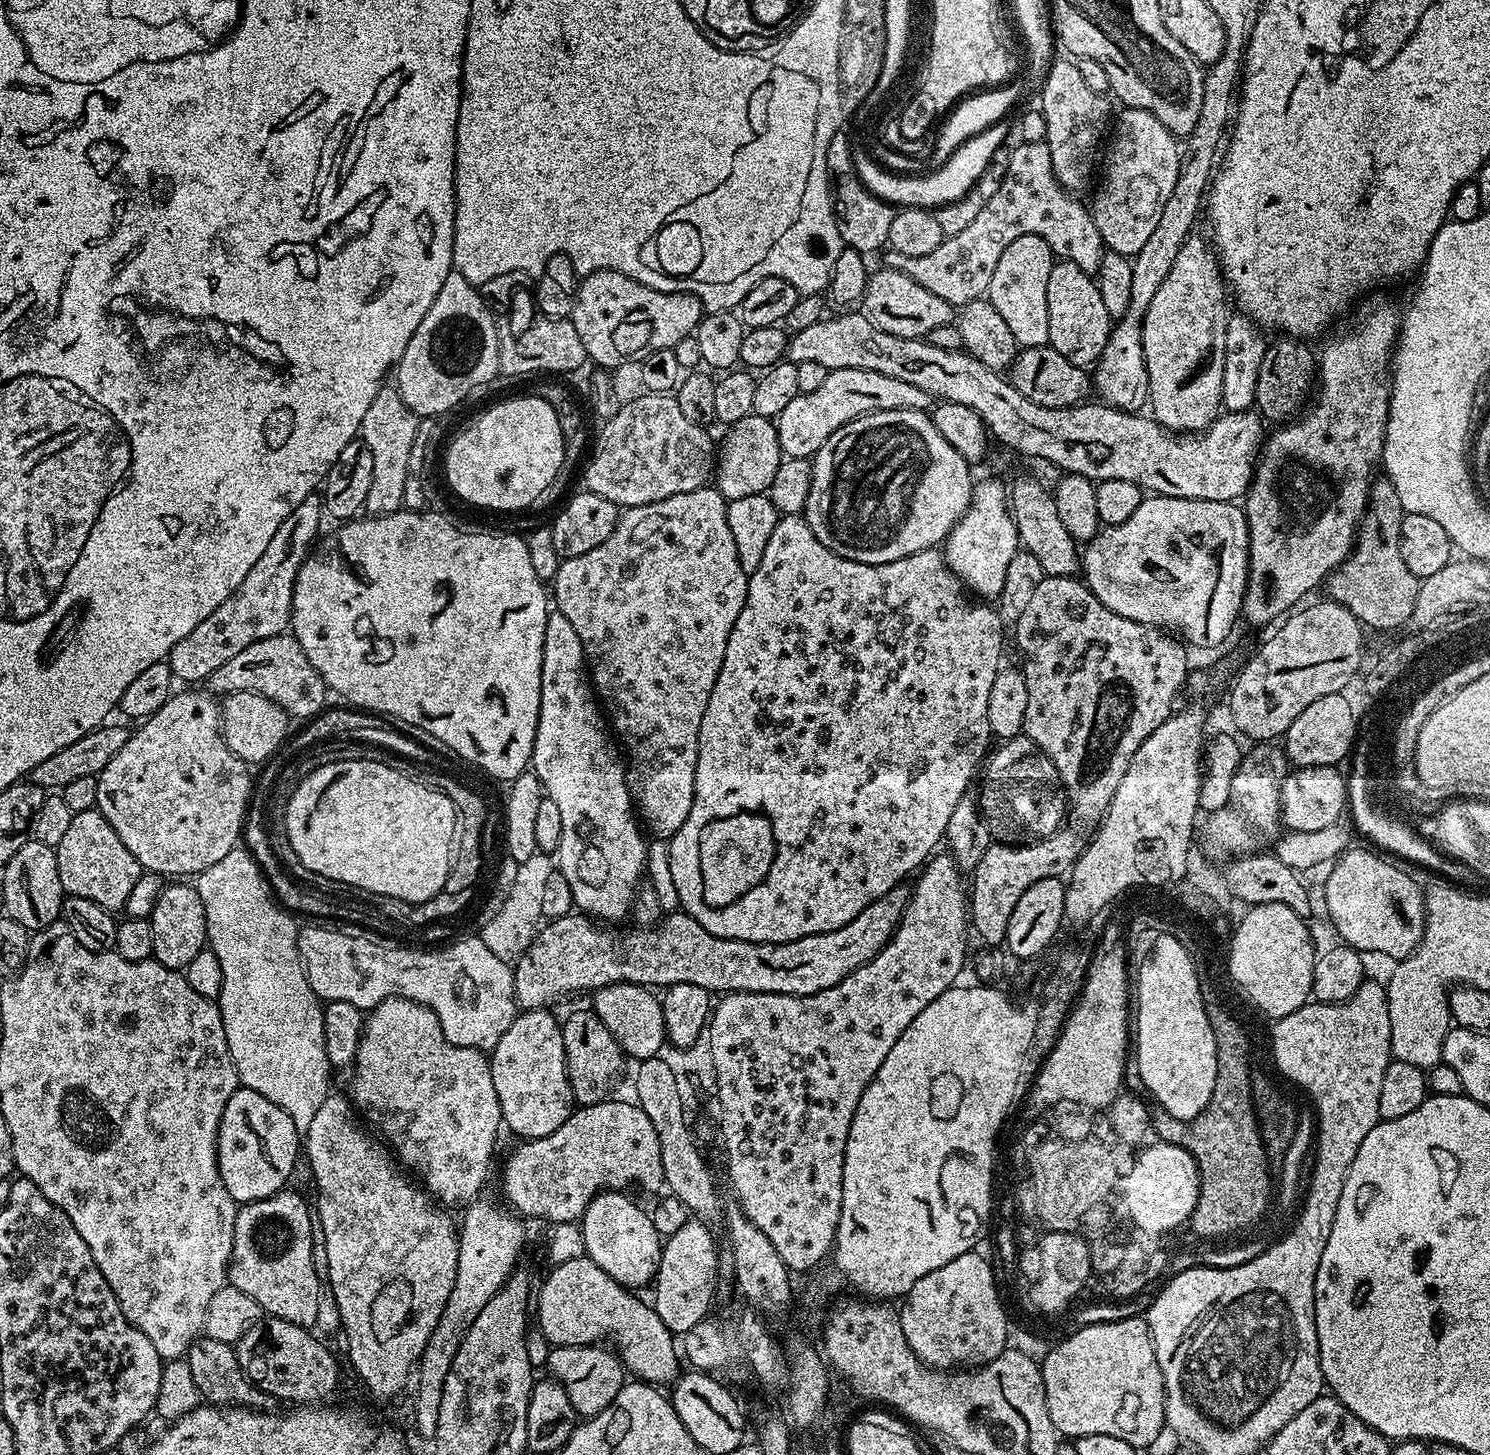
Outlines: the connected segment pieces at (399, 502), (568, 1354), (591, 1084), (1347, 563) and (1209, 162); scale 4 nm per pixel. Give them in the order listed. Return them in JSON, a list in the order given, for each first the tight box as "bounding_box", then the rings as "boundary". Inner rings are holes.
[{"bounding_box":[359,386,420,516],"boundary":[[[394,386],[380,387],[378,394],[374,394],[374,402],[370,402],[366,415],[362,417],[359,439],[370,446],[370,455],[374,457],[374,482],[370,482],[364,503],[371,515],[385,516],[404,508],[407,466],[420,419],[412,413],[410,406],[406,406],[406,402],[402,402],[402,394]]]},{"bounding_box":[548,1343,626,1417],"boundary":[[[595,1343],[569,1348],[553,1347],[551,1351],[548,1356],[551,1379],[565,1388],[577,1417],[597,1416],[599,1412],[606,1410],[606,1406],[610,1406],[610,1402],[614,1402],[614,1398],[618,1398],[618,1394],[623,1390],[626,1369],[619,1355],[611,1347]]]},{"bounding_box":[562,1011,626,1105],"boundary":[[[595,1011],[572,1012],[562,1020],[562,1042],[566,1050],[566,1070],[572,1087],[572,1098],[577,1105],[597,1104],[609,1099],[612,1083],[620,1076],[620,1067],[626,1057],[620,1051],[620,1043],[606,1030]]]},{"bounding_box":[1327,478,1421,632],"boundary":[[[1386,478],[1373,479],[1368,511],[1365,512],[1364,519],[1360,522],[1352,553],[1327,578],[1327,599],[1346,606],[1346,610],[1350,610],[1350,614],[1354,614],[1365,629],[1377,628],[1380,632],[1388,632],[1391,628],[1400,628],[1403,624],[1407,625],[1414,614],[1414,606],[1420,600],[1421,577],[1410,574],[1406,562],[1402,562],[1400,535],[1405,515],[1402,502],[1398,502],[1398,490],[1394,490],[1392,483]]]},{"bounding_box":[1094,54,1242,413],"boundary":[[[1225,54],[1216,61],[1215,70],[1204,77],[1204,97],[1202,98],[1202,114],[1198,114],[1198,126],[1187,137],[1188,149],[1183,149],[1180,158],[1180,173],[1174,182],[1174,190],[1170,198],[1166,198],[1166,206],[1162,210],[1162,218],[1154,228],[1154,234],[1146,240],[1142,250],[1131,257],[1134,274],[1130,289],[1130,306],[1126,314],[1119,317],[1112,325],[1112,333],[1108,335],[1106,350],[1102,350],[1099,360],[1094,365],[1094,392],[1097,392],[1103,403],[1112,408],[1120,408],[1124,412],[1139,413],[1140,407],[1148,404],[1148,375],[1146,374],[1146,358],[1142,350],[1142,326],[1144,315],[1154,299],[1158,286],[1170,274],[1170,266],[1178,258],[1178,250],[1193,235],[1196,219],[1201,219],[1202,205],[1211,185],[1214,169],[1221,155],[1220,143],[1225,143],[1226,129],[1234,116],[1234,97],[1242,76],[1242,56]]]}]

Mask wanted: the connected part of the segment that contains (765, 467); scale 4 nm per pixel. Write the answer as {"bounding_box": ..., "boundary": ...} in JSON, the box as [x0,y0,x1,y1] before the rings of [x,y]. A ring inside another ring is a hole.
{"bounding_box":[714,414,783,500],"boundary":[[[750,414],[727,427],[726,436],[718,446],[714,464],[714,484],[726,500],[746,498],[747,495],[765,493],[780,465],[783,452],[772,420]]]}

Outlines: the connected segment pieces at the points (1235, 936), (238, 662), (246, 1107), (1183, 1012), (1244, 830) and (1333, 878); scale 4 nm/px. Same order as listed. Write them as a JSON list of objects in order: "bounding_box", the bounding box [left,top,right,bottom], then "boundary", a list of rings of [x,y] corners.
[{"bounding_box":[1228,904,1318,1022],"boundary":[[[1253,904],[1245,912],[1232,934],[1228,972],[1235,987],[1248,995],[1249,1002],[1275,1022],[1309,1003],[1318,948],[1312,945],[1305,917],[1294,914],[1290,906]]]},{"bounding_box":[206,634,329,721],"boundary":[[[281,634],[262,638],[258,642],[250,642],[246,650],[234,654],[234,658],[228,659],[214,674],[210,674],[206,681],[207,691],[217,698],[223,698],[235,692],[249,692],[250,694],[262,694],[262,698],[270,698],[287,712],[289,717],[311,721],[312,717],[324,711],[329,703],[329,689],[324,680],[310,666],[310,658],[306,658],[306,650],[296,641],[291,634]]]},{"bounding_box":[216,1086,302,1205],"boundary":[[[243,1086],[237,1088],[234,1094],[230,1094],[230,1102],[226,1102],[226,1110],[222,1110],[222,1122],[218,1126],[218,1138],[216,1139],[216,1165],[222,1174],[222,1186],[226,1186],[226,1190],[230,1190],[230,1198],[234,1198],[237,1205],[249,1204],[255,1200],[262,1198],[270,1198],[276,1192],[285,1191],[288,1179],[292,1176],[292,1171],[296,1168],[296,1159],[302,1156],[302,1133],[294,1126],[294,1122],[290,1122],[290,1114],[286,1114],[286,1110],[278,1110],[278,1106],[274,1106],[274,1102],[270,1102],[270,1098],[262,1098],[262,1094],[258,1094],[254,1090]]]},{"bounding_box":[1134,934,1218,1120],"boundary":[[[1169,934],[1166,939],[1160,940],[1160,944],[1156,944],[1156,952],[1149,953],[1152,955],[1152,960],[1148,960],[1148,964],[1143,964],[1144,976],[1140,976],[1140,980],[1134,985],[1134,1055],[1138,1058],[1140,1083],[1145,1089],[1148,1087],[1149,1094],[1161,1104],[1157,1105],[1167,1115],[1179,1120],[1193,1120],[1206,1106],[1206,1102],[1210,1102],[1210,1094],[1214,1090],[1214,1078],[1216,1077],[1218,1045],[1214,1038],[1214,1031],[1210,1030],[1210,1022],[1204,1009],[1204,1003],[1200,1000],[1200,992],[1196,992],[1196,976],[1192,976],[1192,964],[1188,964],[1188,956],[1186,955],[1186,946],[1183,939],[1179,935]]]},{"bounding_box":[1204,742,1290,858],"boundary":[[[1264,742],[1253,748],[1256,749],[1249,756],[1247,753],[1241,759],[1232,779],[1230,803],[1207,817],[1208,825],[1205,826],[1204,832],[1212,843],[1213,853],[1229,852],[1229,857],[1232,858],[1251,854],[1261,847],[1260,836],[1275,837],[1281,831],[1280,792],[1284,789],[1284,778],[1290,772],[1290,761],[1284,755],[1283,747]]]},{"bounding_box":[1324,847,1424,962],"boundary":[[[1349,847],[1327,869],[1324,904],[1337,934],[1347,947],[1355,948],[1361,954],[1381,952],[1392,962],[1399,962],[1420,945],[1424,936],[1424,888],[1416,885],[1415,878],[1403,872],[1399,863],[1372,852]]]}]

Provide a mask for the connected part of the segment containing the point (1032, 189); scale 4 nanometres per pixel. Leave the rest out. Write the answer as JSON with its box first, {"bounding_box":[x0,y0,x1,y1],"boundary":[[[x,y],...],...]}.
{"bounding_box":[890,143,1106,306],"boundary":[[[1017,143],[1015,147],[1010,151],[1010,166],[1006,170],[1006,178],[1002,178],[994,198],[986,202],[984,209],[974,217],[970,226],[966,226],[966,230],[953,236],[945,236],[942,246],[938,246],[931,254],[922,254],[922,258],[893,255],[890,260],[891,267],[903,270],[910,278],[914,278],[914,282],[918,282],[918,286],[926,286],[930,294],[938,294],[938,298],[950,302],[953,306],[963,306],[987,297],[990,278],[994,278],[994,266],[998,258],[1002,258],[1002,250],[1006,250],[1006,246],[1010,246],[1014,238],[1042,238],[1050,246],[1053,257],[1074,262],[1083,272],[1095,274],[1106,249],[1089,205],[1085,201],[1083,204],[1080,201],[1083,199],[1077,198],[1060,185],[1054,174],[1047,143]]]}

